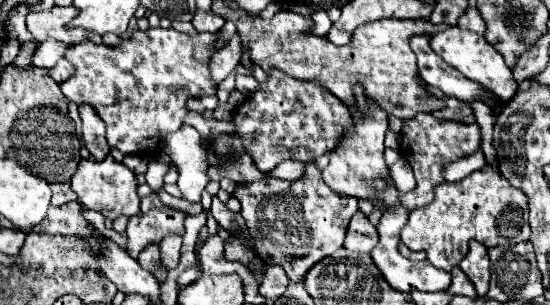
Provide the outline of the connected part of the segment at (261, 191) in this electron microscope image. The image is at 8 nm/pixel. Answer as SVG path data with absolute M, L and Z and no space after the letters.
M306 164L306 180L282 182L264 176L256 182L238 184L236 198L242 204L240 214L260 258L266 264L282 266L290 282L300 282L312 264L342 248L348 220L358 210L358 200L332 192L332 188L320 180L320 170L314 164Z

